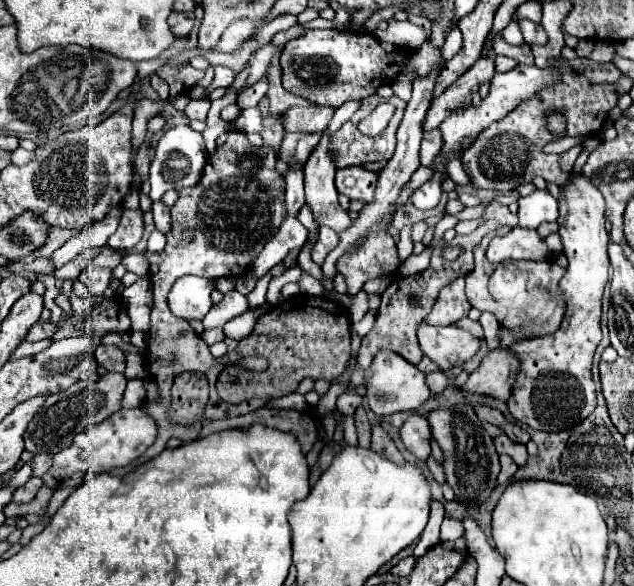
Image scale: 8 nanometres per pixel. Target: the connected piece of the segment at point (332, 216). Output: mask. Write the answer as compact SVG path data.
M325 129L319 145L305 163L305 201L313 209L315 221L319 225L331 227L333 231L343 231L351 227L349 213L337 201L335 189L335 159L331 153L331 133Z

